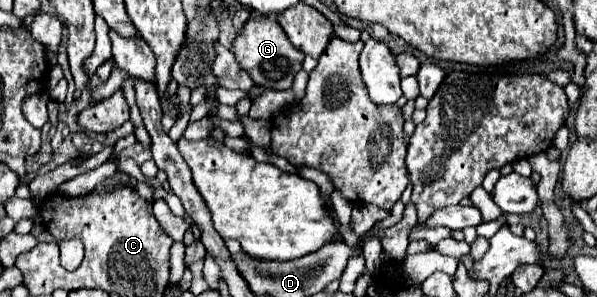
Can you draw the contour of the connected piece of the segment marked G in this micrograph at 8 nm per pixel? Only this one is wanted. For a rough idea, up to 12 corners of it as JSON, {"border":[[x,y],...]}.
{"border":[[251,17],[233,53],[255,85],[289,89],[303,51],[281,25]]}

